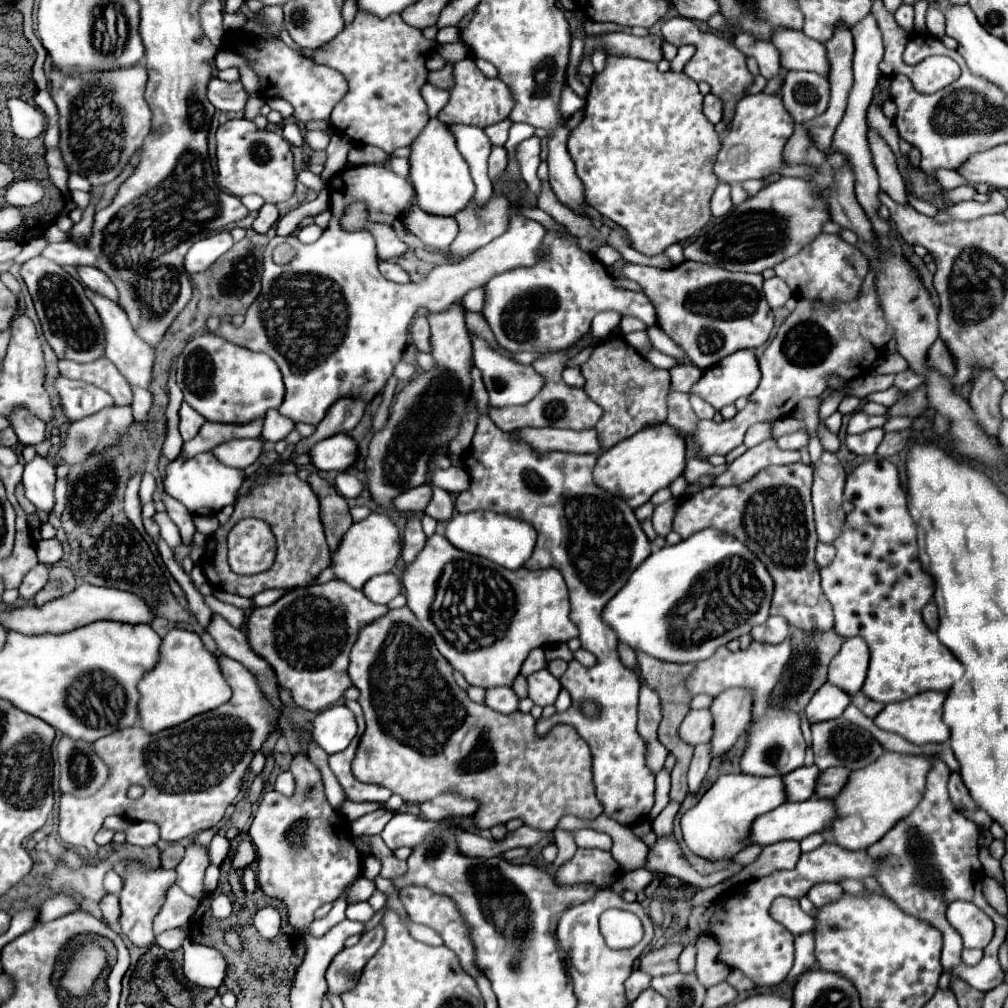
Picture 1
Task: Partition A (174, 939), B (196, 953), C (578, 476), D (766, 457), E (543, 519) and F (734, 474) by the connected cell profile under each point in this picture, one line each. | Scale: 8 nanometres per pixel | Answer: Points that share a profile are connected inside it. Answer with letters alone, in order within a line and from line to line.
A
B
C E
D F

